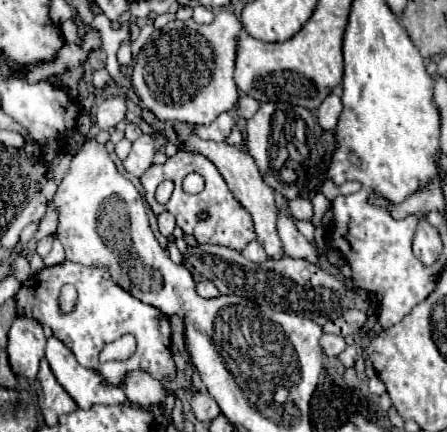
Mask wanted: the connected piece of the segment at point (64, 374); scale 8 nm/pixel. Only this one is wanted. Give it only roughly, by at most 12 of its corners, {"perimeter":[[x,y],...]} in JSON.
{"perimeter":[[55,336],[45,358],[79,408],[125,404],[121,386],[81,366]]}

